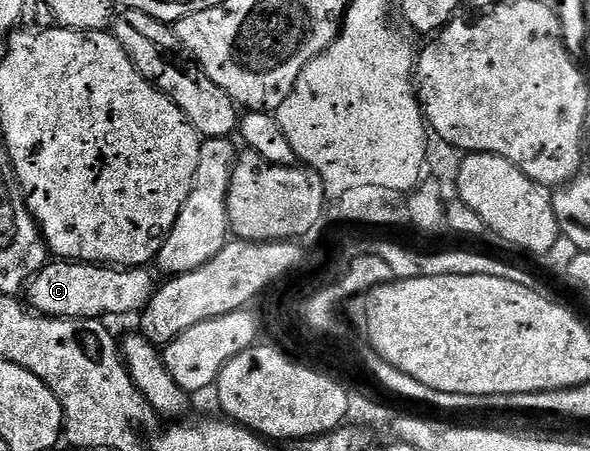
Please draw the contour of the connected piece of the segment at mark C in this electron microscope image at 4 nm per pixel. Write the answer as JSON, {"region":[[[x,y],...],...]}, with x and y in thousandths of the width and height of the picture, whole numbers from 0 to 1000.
{"region":[[[92,574],[53,619],[41,659],[49,683],[75,703],[173,707],[207,703],[212,694],[234,698],[247,683],[264,639],[263,608],[254,601],[247,592],[188,592],[151,579]]]}

